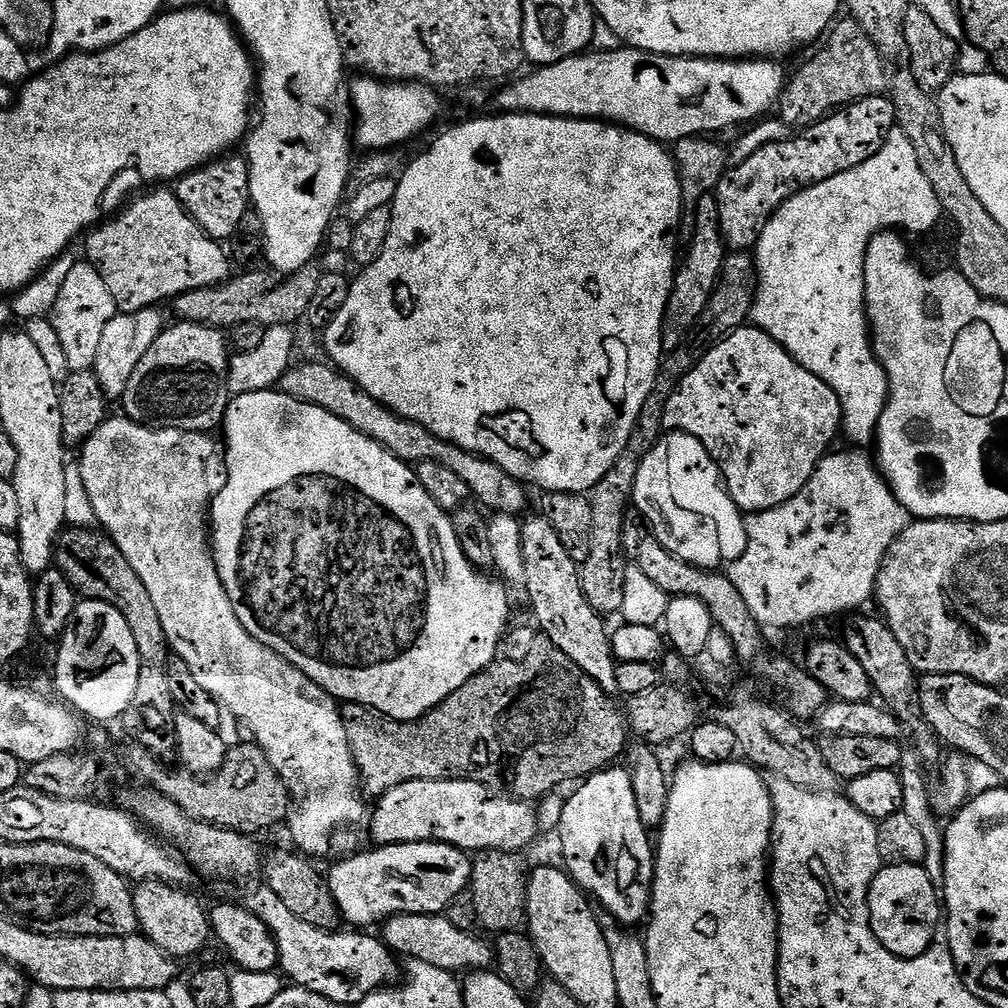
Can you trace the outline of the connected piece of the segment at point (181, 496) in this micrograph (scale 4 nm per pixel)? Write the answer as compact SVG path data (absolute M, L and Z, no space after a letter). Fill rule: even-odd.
M127 418L112 419L105 419L104 424L98 426L98 430L94 430L92 437L79 449L80 457L78 457L82 480L85 482L86 493L89 494L90 502L93 504L93 512L96 515L99 527L112 537L112 541L118 546L118 550L122 550L122 554L126 554L126 562L130 562L130 566L134 566L135 572L138 573L138 578L142 578L146 591L150 594L154 607L158 610L158 618L162 621L162 630L166 630L169 649L182 662L186 662L186 666L190 666L190 674L194 674L194 678L202 686L202 690L206 690L206 694L215 698L223 711L235 714L241 725L247 731L248 728L252 731L251 739L260 745L261 750L264 751L270 762L270 766L278 773L281 782L294 797L290 815L286 820L286 828L292 831L292 840L297 844L293 845L309 858L324 856L332 848L332 835L335 832L340 832L343 828L350 827L351 824L360 824L363 820L365 823L365 797L358 791L358 769L350 750L342 708L336 697L326 690L322 690L322 686L318 686L310 678L306 678L306 674L302 674L302 670L298 670L290 662L286 662L286 658L282 658L278 654L274 654L274 650L262 646L262 642L255 640L242 626L242 622L238 622L238 614L234 614L234 606L230 602L230 598L226 594L226 586L222 584L222 578L218 574L216 557L212 555L209 532L212 500L224 489L224 484L228 480L228 468L224 464L221 445L218 443L217 437L215 440L215 435L207 432L183 432L173 428L149 428L146 424L139 424Z

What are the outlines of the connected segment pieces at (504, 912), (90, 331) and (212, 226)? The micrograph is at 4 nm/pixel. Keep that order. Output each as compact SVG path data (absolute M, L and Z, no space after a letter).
M501 848L475 853L472 860L470 894L474 898L474 910L478 910L479 927L485 928L485 933L515 932L525 923L530 864L522 857L520 852L503 852Z
M77 261L73 270L70 270L61 293L58 294L54 310L48 317L61 339L69 371L87 372L95 367L99 339L102 338L107 323L117 314L114 298L96 268L87 261Z
M228 154L215 162L196 168L175 181L174 191L178 202L202 226L209 238L221 242L231 241L240 230L242 218L250 210L250 174L248 162L243 155Z

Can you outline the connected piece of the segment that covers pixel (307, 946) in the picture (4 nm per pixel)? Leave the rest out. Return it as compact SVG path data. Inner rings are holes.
M260 886L257 892L249 894L246 907L258 914L258 918L262 918L262 922L266 922L272 931L278 950L279 971L295 987L310 990L341 1006L358 1006L370 994L379 992L385 986L395 985L396 975L399 972L401 975L401 965L400 968L396 965L397 957L383 939L376 937L375 940L368 936L372 934L360 930L324 932L316 926L310 926L310 922L302 922L282 903L282 898L278 898L278 894L266 886Z

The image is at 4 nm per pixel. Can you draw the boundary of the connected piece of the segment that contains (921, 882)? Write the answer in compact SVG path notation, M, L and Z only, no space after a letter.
M890 864L881 867L874 878L868 895L870 906L870 922L878 942L886 946L895 956L902 956L905 960L914 960L925 955L928 947L933 947L932 939L936 936L936 927L942 924L942 896L938 891L938 884L928 877L927 867L919 864Z

